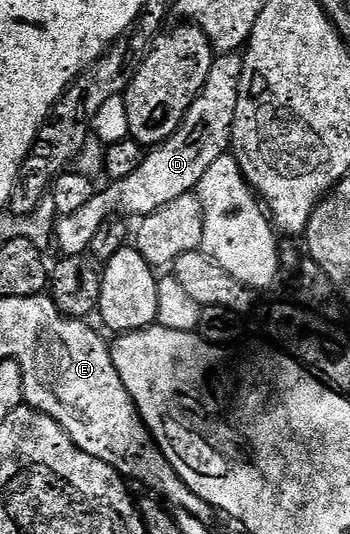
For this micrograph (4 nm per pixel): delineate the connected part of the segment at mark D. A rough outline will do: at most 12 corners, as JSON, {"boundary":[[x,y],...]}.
{"boundary":[[217,55],[176,133],[57,219],[85,255],[107,216],[189,195],[229,151],[243,55]]}

